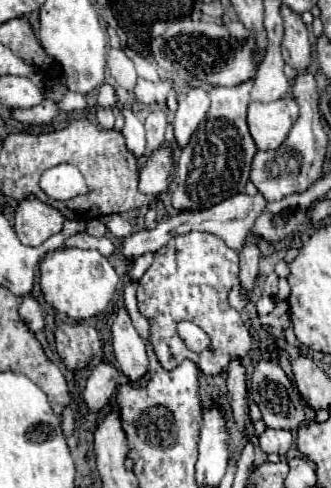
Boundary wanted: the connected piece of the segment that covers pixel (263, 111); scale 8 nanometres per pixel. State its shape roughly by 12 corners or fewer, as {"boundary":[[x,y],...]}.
{"boundary":[[290,95],[252,101],[248,129],[260,151],[278,149],[296,119]]}

